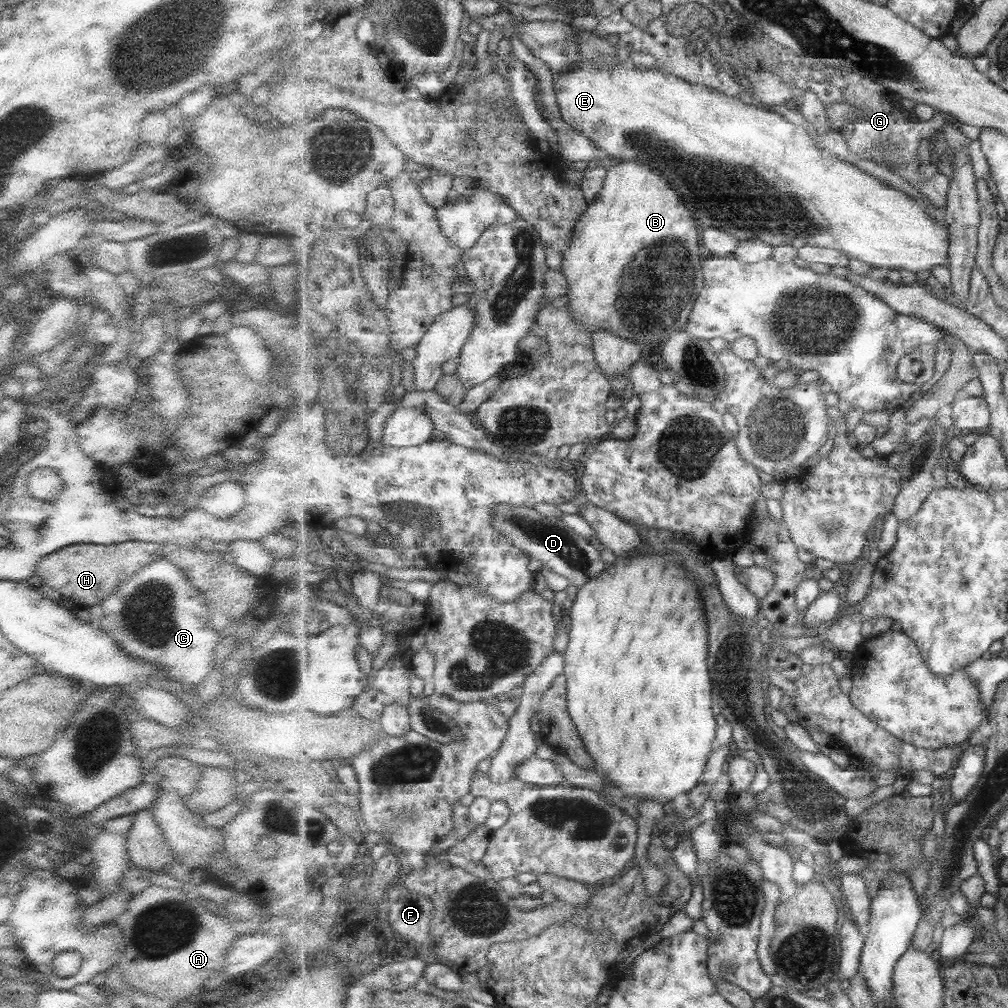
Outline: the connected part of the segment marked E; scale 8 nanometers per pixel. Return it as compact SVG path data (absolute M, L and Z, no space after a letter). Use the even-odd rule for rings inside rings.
M583 59L571 71L565 74L553 75L553 84L556 102L563 115L563 120L567 124L590 138L605 154L609 154L614 161L633 162L639 160L651 168L660 170L661 174L667 176L671 186L679 192L683 202L687 206L691 206L691 212L695 214L695 220L703 228L713 226L713 228L729 232L731 236L735 236L741 241L762 240L771 244L773 248L783 245L794 246L797 249L807 245L833 248L844 252L850 260L867 262L867 264L872 264L874 268L891 270L903 268L916 273L931 270L935 266L948 266L950 259L950 230L944 221L931 219L924 208L919 204L915 204L905 192L891 187L885 181L866 174L863 170L859 170L857 166L854 166L853 163L839 160L837 155L824 151L812 138L813 131L810 127L805 128L805 126L793 124L783 114L778 114L768 107L763 108L755 104L746 104L740 99L729 96L727 93L719 92L718 89L703 84L691 84L674 74L667 74L656 68L648 71L638 70L630 59L625 62Z

